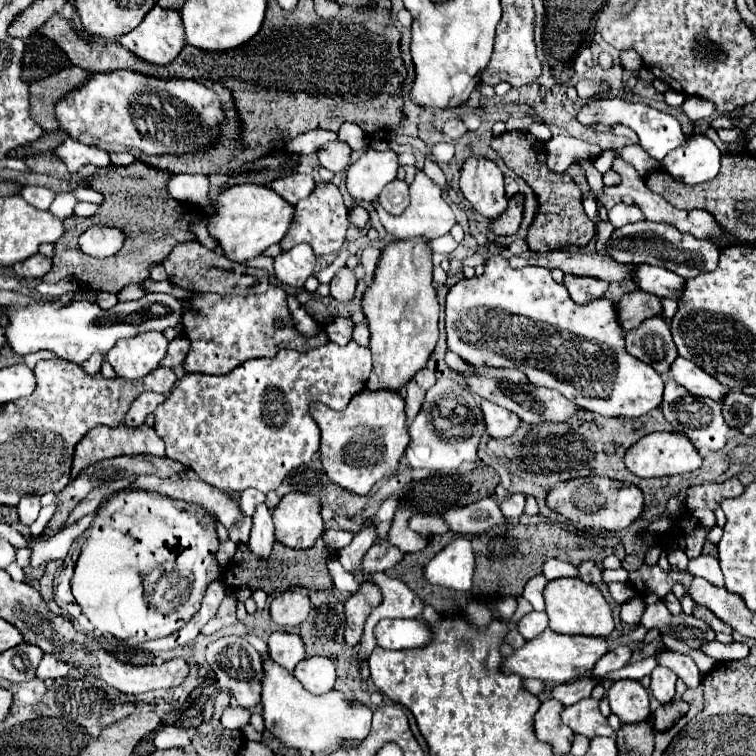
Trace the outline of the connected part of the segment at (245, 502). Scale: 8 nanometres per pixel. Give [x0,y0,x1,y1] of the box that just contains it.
[240,488,266,516]

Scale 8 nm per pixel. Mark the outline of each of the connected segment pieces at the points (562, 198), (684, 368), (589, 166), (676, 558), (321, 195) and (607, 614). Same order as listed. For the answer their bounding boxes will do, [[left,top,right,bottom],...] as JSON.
[[490,132,596,252],[668,356,728,402],[574,158,604,198],[668,550,688,570],[280,184,348,256],[546,578,614,636]]

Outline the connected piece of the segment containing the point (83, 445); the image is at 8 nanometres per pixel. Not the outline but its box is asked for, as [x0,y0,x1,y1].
[72,424,164,478]

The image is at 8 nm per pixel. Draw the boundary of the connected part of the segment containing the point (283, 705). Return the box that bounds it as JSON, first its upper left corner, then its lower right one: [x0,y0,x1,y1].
[262,656,372,752]

